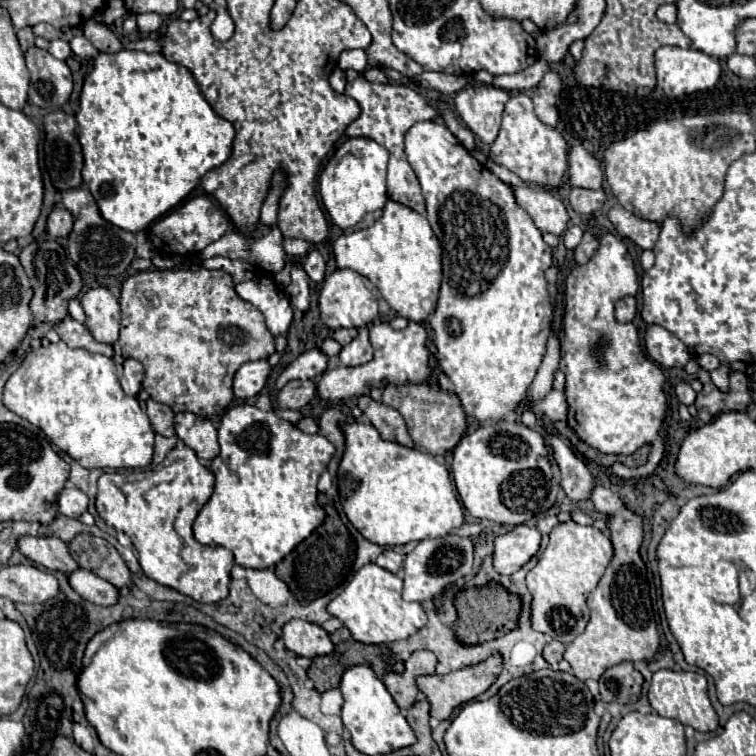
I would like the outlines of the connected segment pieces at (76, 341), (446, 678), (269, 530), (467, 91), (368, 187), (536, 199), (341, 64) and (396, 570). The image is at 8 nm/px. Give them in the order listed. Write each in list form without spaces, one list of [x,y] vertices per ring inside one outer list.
[[[64,318],[60,324],[54,326],[54,330],[60,334],[60,338],[70,346],[70,348],[84,348],[88,352],[96,352],[96,354],[104,354],[104,356],[112,356],[114,350],[108,344],[100,344],[96,342],[90,332],[86,330],[84,324],[76,322],[74,318]]]
[[[498,654],[490,656],[486,662],[480,662],[476,666],[468,666],[464,670],[456,670],[456,672],[450,672],[450,674],[444,674],[444,676],[438,676],[438,674],[432,674],[432,676],[418,676],[416,684],[418,688],[426,694],[432,710],[430,710],[430,716],[432,718],[438,718],[438,720],[446,720],[450,718],[452,710],[464,702],[470,702],[474,698],[478,698],[480,694],[484,694],[498,678],[498,674],[502,672],[502,658]]]
[[[250,404],[234,406],[224,414],[218,428],[218,440],[222,452],[210,464],[216,486],[194,522],[194,538],[206,546],[218,544],[228,548],[242,568],[274,568],[296,548],[296,544],[308,538],[324,522],[326,512],[318,504],[316,484],[336,448],[322,434],[304,434],[294,424],[278,420],[272,410],[262,412]]]
[[[474,84],[460,90],[454,102],[464,124],[482,140],[482,144],[490,146],[498,136],[504,104],[508,98],[508,92],[502,88]]]
[[[348,138],[330,158],[320,174],[320,196],[332,222],[342,230],[356,226],[368,212],[384,208],[386,194],[386,164],[388,152],[384,146],[368,138]]]
[[[530,186],[514,188],[514,196],[516,196],[518,204],[522,204],[522,208],[526,208],[526,212],[530,212],[530,216],[534,218],[534,224],[542,232],[560,236],[566,230],[570,216],[558,196],[554,196],[546,190],[530,188]]]
[[[346,50],[340,54],[338,58],[338,68],[342,70],[356,70],[356,72],[364,72],[366,68],[366,52],[364,50]]]
[[[386,548],[386,550],[376,558],[376,564],[378,564],[380,568],[392,572],[392,574],[400,574],[402,562],[404,562],[404,556],[398,554],[398,552],[392,550],[392,548]]]

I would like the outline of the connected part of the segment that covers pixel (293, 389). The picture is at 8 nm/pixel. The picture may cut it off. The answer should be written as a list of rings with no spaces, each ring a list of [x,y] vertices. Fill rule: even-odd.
[[[294,380],[288,382],[282,390],[276,394],[276,408],[290,408],[290,410],[300,410],[306,404],[312,402],[316,394],[316,382],[314,380]]]

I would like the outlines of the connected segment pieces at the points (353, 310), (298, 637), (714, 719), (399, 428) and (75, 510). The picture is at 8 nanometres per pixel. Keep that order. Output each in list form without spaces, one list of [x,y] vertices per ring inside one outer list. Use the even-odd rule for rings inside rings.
[[[334,270],[324,280],[322,290],[320,290],[320,298],[318,298],[318,306],[320,306],[320,318],[330,330],[368,326],[378,316],[378,300],[368,290],[366,278],[352,272],[352,270]]]
[[[290,620],[282,628],[282,640],[290,652],[306,658],[326,656],[334,650],[330,634],[322,626],[306,620]]]
[[[658,670],[652,676],[650,684],[650,706],[666,718],[676,718],[684,726],[692,726],[698,732],[714,732],[718,728],[718,714],[714,712],[708,700],[708,684],[702,674],[696,672],[674,672],[674,670]]]
[[[360,396],[358,408],[364,412],[366,420],[380,432],[384,440],[394,440],[402,446],[414,446],[414,442],[410,440],[410,434],[406,432],[400,412],[394,412],[394,408],[386,404],[374,402],[370,396]]]
[[[66,486],[58,498],[58,508],[64,516],[78,518],[88,508],[88,496],[74,486]]]

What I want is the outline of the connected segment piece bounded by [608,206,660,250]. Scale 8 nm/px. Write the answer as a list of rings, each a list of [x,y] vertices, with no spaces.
[[[616,206],[610,210],[608,214],[610,222],[614,224],[614,228],[618,230],[618,234],[622,238],[630,238],[632,242],[636,242],[642,250],[650,250],[654,248],[658,236],[660,236],[660,226],[656,222],[650,220],[642,220],[638,216],[634,216],[632,212]]]

